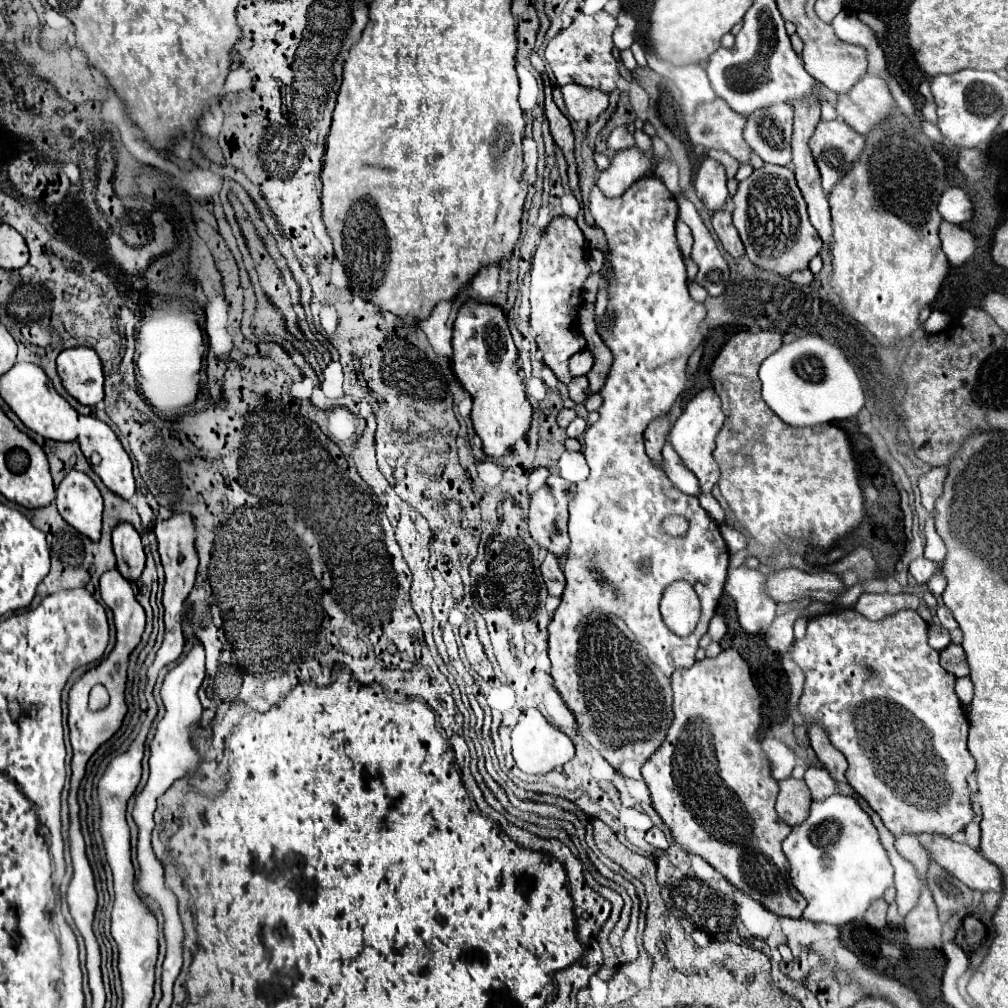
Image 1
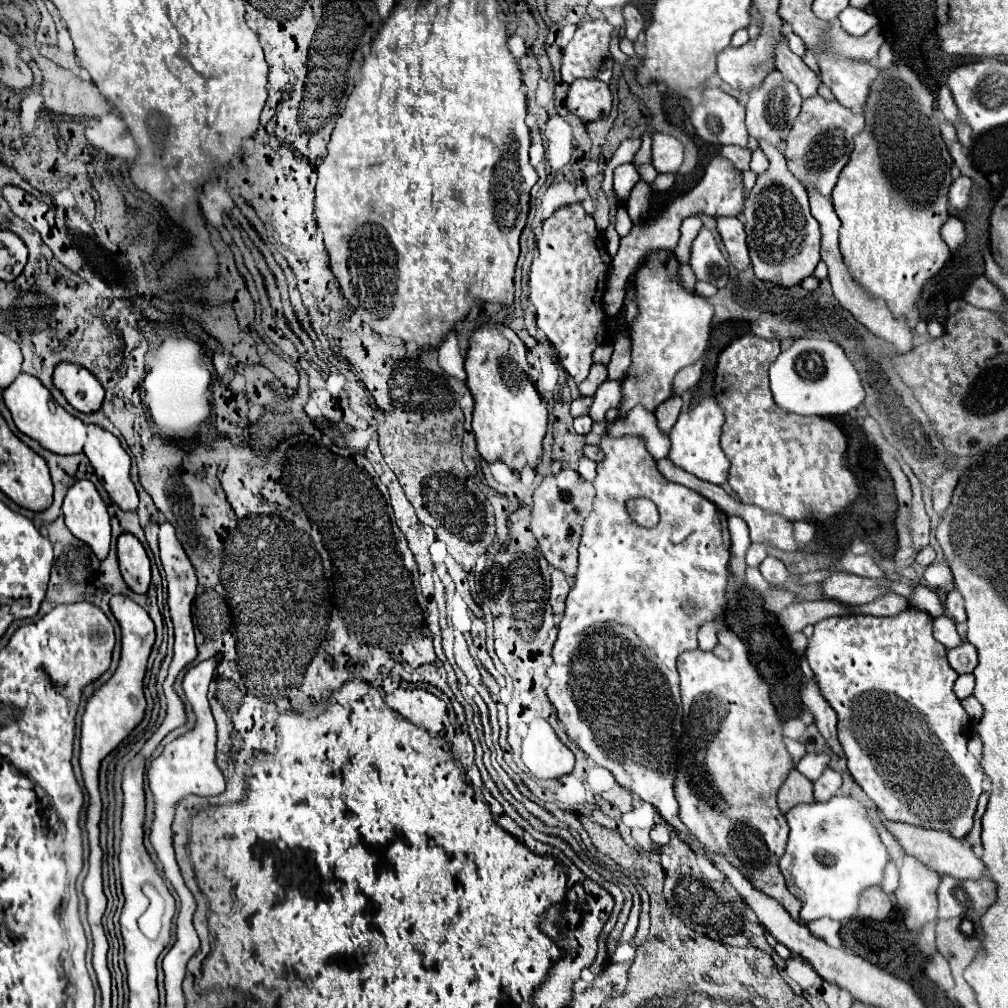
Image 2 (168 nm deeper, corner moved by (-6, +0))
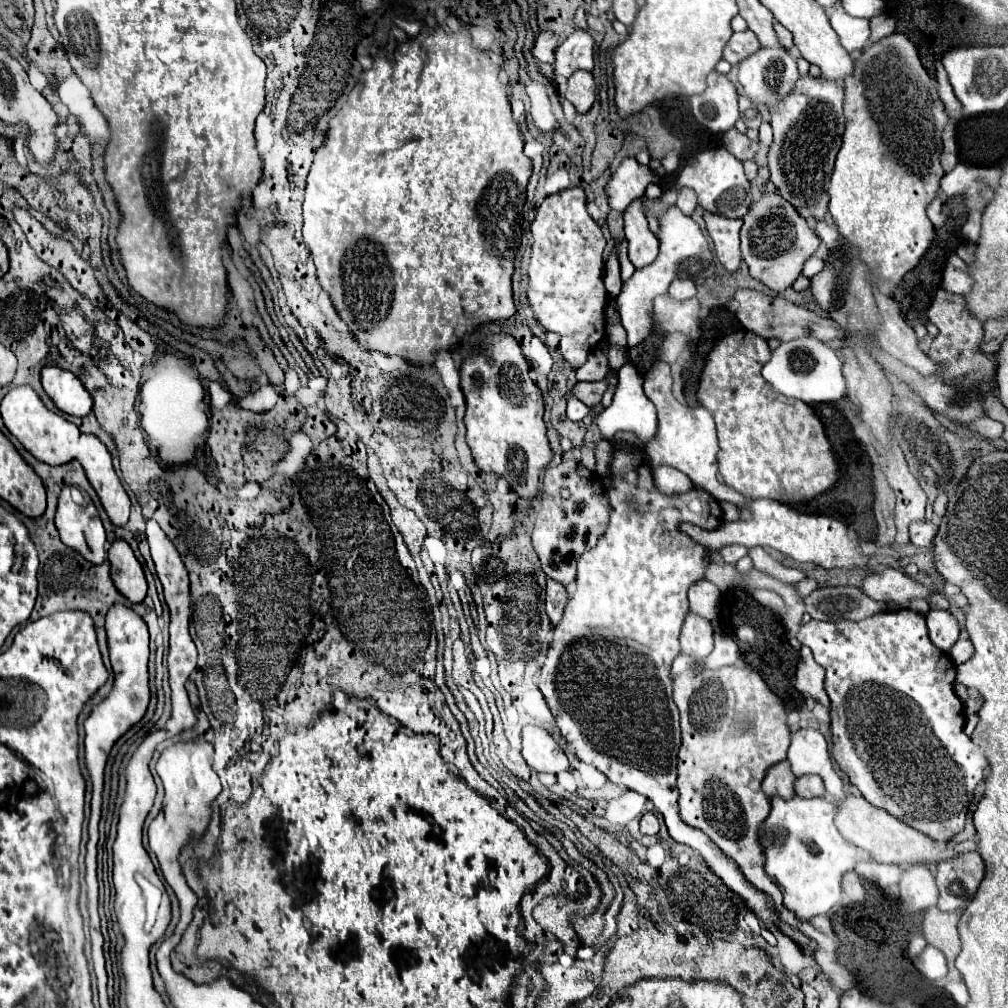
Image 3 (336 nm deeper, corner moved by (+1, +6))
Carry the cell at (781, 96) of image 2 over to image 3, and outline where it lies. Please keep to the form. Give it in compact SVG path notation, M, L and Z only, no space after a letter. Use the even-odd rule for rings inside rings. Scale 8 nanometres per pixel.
M759 48L739 66L739 82L745 94L767 106L783 100L797 80L797 60L787 50Z

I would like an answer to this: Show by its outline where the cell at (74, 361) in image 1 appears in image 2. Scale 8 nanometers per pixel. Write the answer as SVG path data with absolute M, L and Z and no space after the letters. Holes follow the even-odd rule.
M58 364L54 370L54 384L80 412L96 412L102 406L104 388L100 380L80 364Z

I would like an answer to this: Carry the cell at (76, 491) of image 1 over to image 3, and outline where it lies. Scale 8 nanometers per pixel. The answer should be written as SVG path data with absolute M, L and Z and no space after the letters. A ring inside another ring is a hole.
M63 488L55 514L55 526L65 546L79 552L89 564L101 564L105 552L105 530L97 516L97 508L83 492L83 504L75 504L71 488Z

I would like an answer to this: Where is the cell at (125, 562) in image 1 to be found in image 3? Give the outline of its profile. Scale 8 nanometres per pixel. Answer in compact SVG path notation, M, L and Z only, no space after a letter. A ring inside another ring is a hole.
M117 540L109 548L111 580L115 588L133 604L143 602L147 596L147 580L141 564L125 540Z

